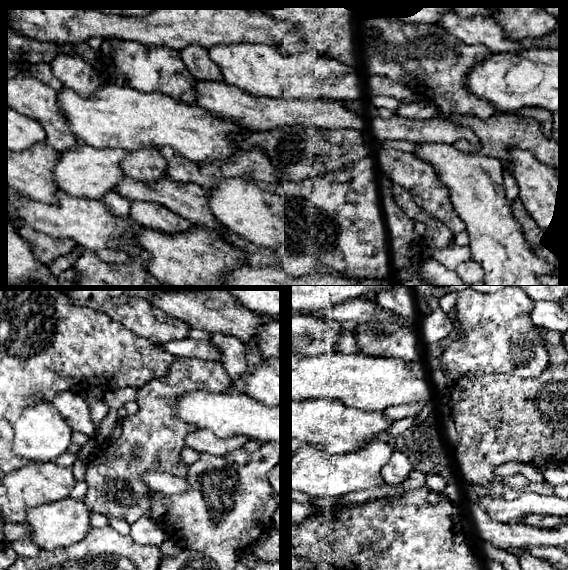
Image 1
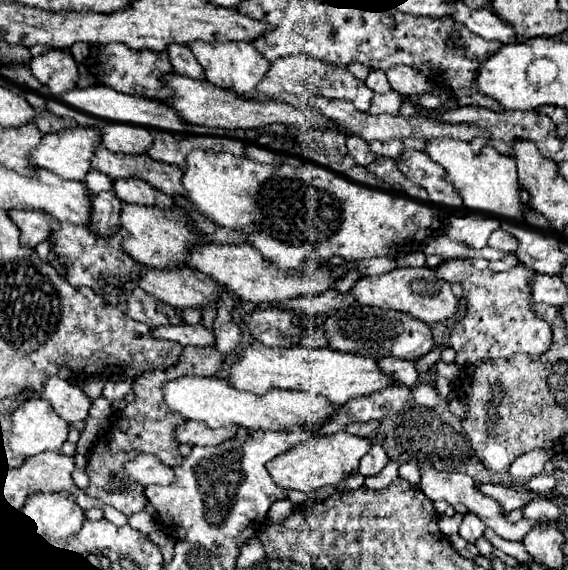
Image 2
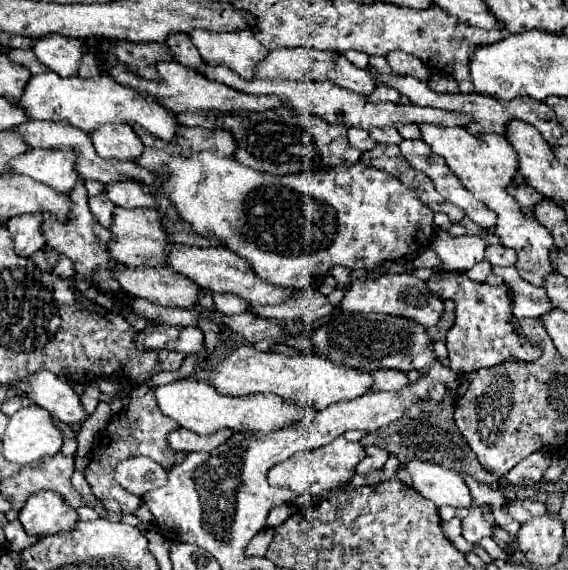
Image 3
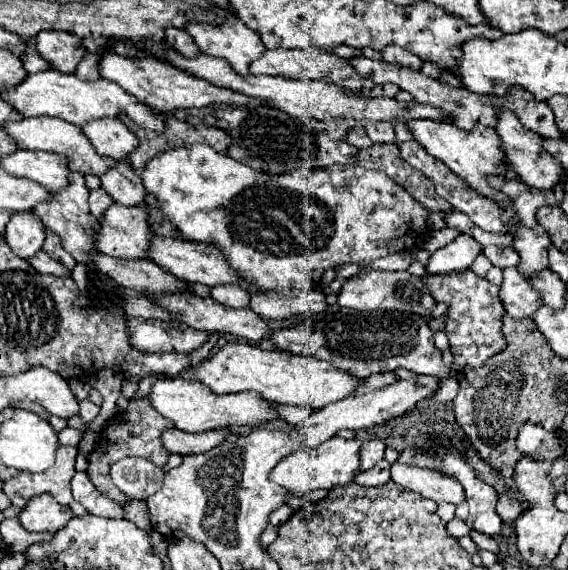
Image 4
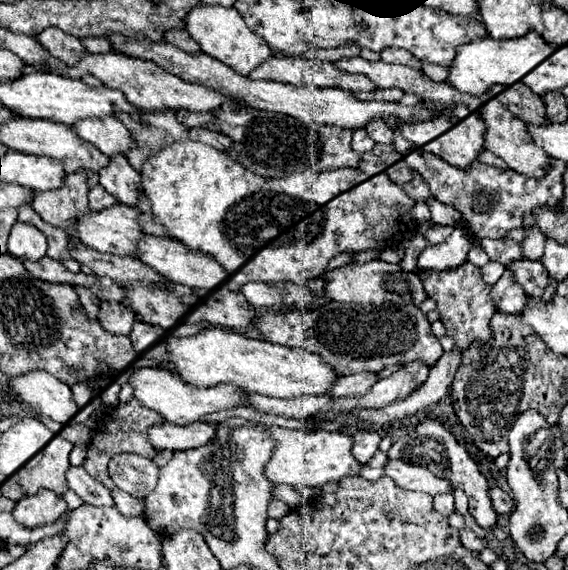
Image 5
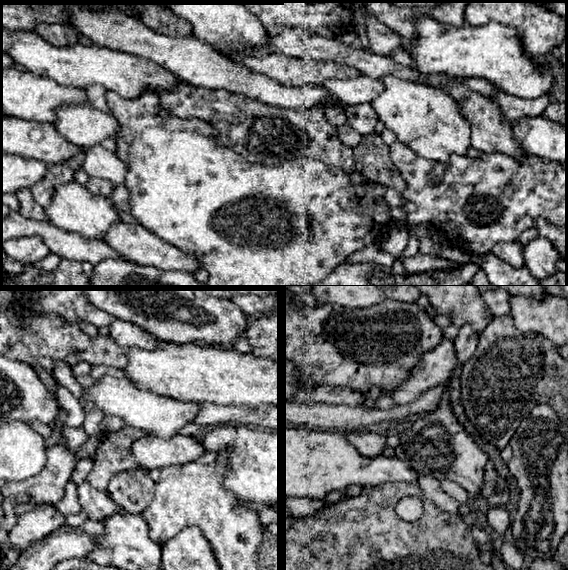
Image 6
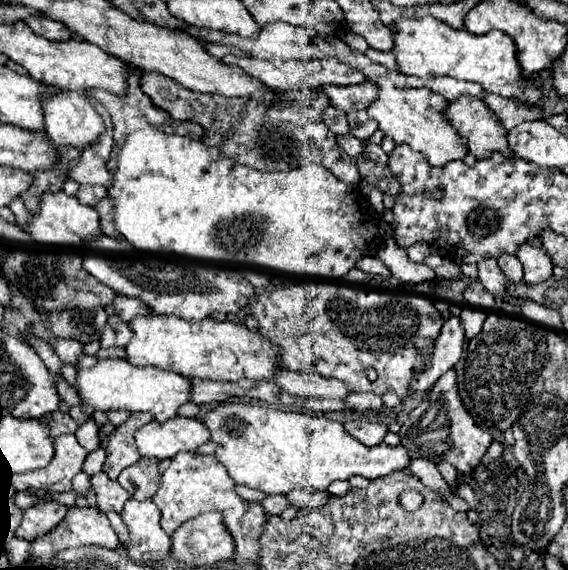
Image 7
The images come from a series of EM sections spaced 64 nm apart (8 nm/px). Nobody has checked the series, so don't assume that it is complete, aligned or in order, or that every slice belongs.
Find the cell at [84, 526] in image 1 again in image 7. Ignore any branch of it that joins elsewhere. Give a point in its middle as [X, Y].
[39, 520]

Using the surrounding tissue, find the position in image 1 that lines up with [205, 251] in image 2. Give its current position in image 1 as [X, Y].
[220, 266]

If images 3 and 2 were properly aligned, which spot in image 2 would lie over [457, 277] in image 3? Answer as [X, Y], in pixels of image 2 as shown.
[462, 262]

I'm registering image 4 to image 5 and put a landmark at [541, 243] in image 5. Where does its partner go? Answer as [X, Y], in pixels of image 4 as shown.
[544, 247]

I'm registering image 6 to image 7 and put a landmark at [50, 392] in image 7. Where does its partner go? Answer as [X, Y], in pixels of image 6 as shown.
[42, 404]

